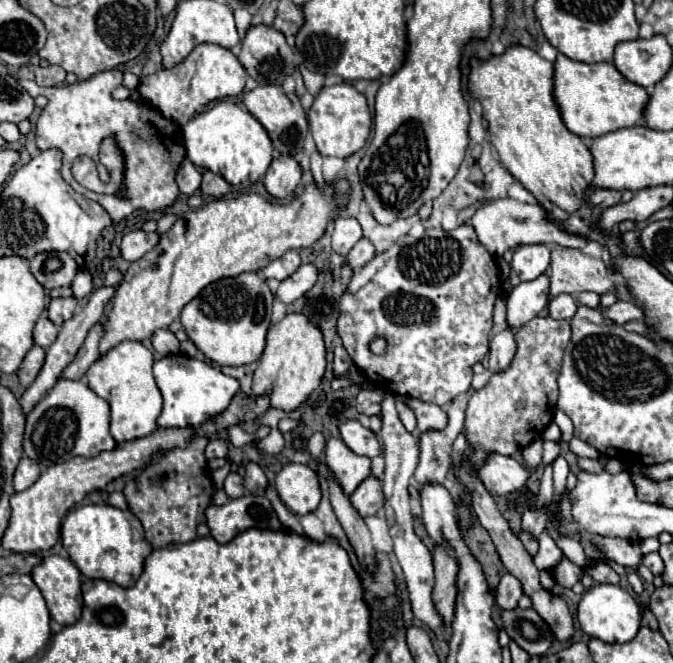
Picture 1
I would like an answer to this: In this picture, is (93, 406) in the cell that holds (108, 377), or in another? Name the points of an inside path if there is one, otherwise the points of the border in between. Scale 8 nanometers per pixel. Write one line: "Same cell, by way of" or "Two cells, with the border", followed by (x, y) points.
Two cells, with the border (85, 381), (101, 399), (105, 399), (109, 403), (110, 432), (118, 445)

